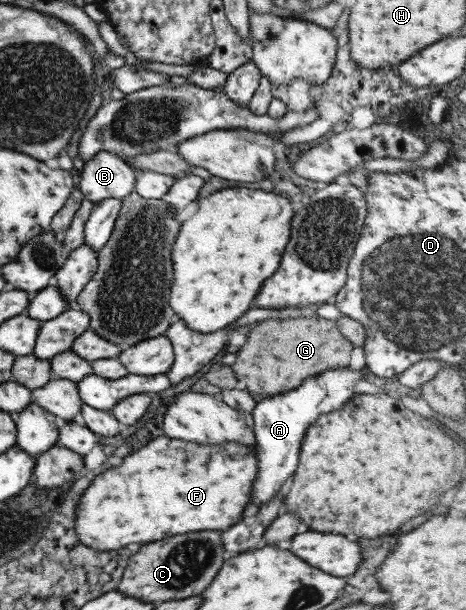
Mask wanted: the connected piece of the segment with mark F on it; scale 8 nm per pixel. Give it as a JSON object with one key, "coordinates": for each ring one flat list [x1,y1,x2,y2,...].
{"coordinates":[[158,436,148,440,140,450,131,451,122,464,94,477,78,499,74,511,74,532,78,542,88,548,106,552,118,550,126,544,146,544,162,540,174,534,220,530,240,518,244,504,250,498,250,486,256,472,255,448,242,447,237,443,200,446,180,439]]}

